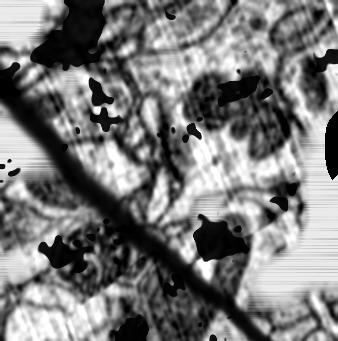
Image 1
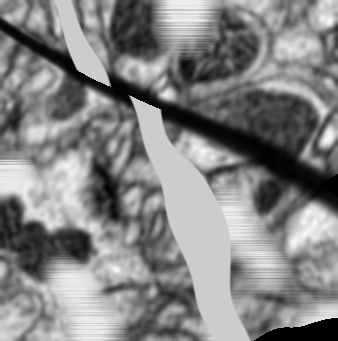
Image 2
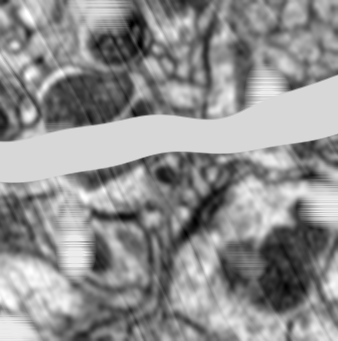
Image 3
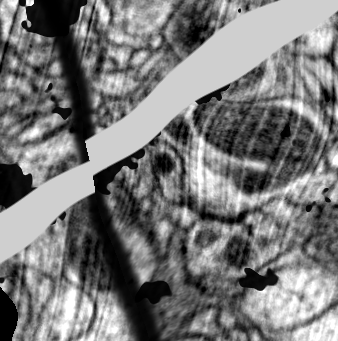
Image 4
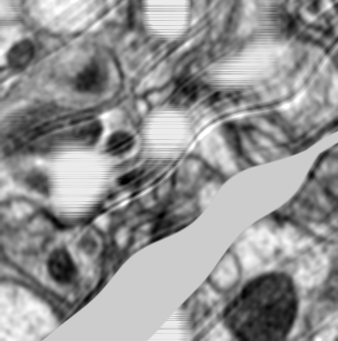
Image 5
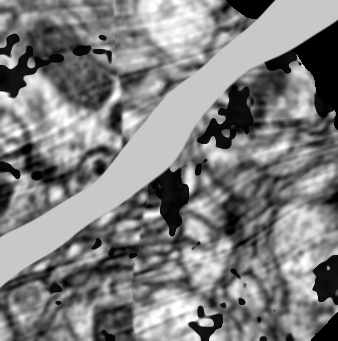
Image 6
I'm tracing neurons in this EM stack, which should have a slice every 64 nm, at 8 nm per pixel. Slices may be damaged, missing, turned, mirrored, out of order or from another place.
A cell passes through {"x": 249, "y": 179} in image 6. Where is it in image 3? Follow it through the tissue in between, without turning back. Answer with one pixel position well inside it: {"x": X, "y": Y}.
{"x": 264, "y": 16}

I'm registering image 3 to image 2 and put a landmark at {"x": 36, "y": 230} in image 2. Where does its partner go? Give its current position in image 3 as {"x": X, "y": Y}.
{"x": 277, "y": 237}

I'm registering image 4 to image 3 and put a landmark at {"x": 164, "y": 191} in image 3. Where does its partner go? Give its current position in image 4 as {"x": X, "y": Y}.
{"x": 165, "y": 182}

